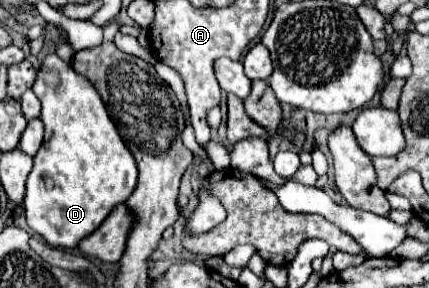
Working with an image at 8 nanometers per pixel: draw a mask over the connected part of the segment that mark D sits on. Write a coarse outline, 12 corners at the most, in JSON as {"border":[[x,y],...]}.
{"border":[[55,53],[27,223],[75,249],[137,185],[95,87]]}

